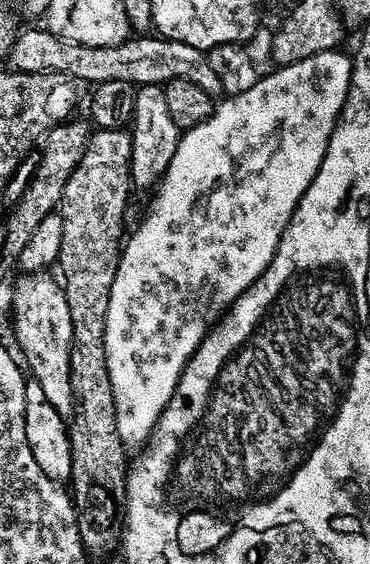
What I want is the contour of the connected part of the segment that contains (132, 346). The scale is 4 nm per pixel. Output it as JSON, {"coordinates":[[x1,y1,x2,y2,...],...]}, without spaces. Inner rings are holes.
{"coordinates":[[335,48,316,52,316,56,296,60,296,64,274,68,271,74,264,75,259,82,252,83,247,90,242,90,239,94,232,95,231,98,223,97,221,99,223,102,219,101,215,105,212,116,208,116,208,120,196,124,179,137,176,156,172,156,172,164,168,164,168,168,162,174,161,182,153,191,154,199,151,200,150,207,147,208,146,215,142,218,142,223,135,228,134,235,127,242,125,239,124,245,121,247,116,276,112,280,112,288,108,296,104,352,108,364,108,380,116,402,116,428,120,428,123,443,149,443,150,433,160,420,168,400,172,400,172,392,184,372,186,362,204,340,207,330,268,268,268,264,280,244,280,236,284,232,284,228,289,224,290,217,294,215,294,210,298,207,298,202,304,196,308,184,312,184,312,180,324,160,334,125,338,123,338,117,342,114,346,97,350,91,350,77,354,64,349,53,341,54,340,51,341,49]]}

